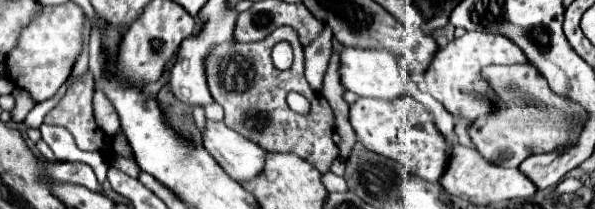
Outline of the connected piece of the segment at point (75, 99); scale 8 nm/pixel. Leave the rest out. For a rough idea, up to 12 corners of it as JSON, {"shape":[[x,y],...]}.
{"shape":[[90,71],[70,83],[46,113],[46,125],[66,127],[82,151],[114,153],[94,123]]}

